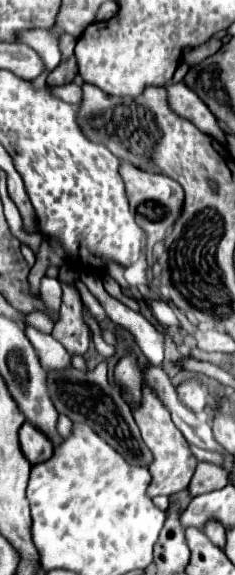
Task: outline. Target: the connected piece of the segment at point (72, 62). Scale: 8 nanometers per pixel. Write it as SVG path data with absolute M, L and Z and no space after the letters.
M71 56L71 58L67 58L65 62L61 62L55 70L49 72L49 76L47 76L47 84L49 84L49 86L71 84L71 82L75 80L77 72L79 72L79 70L77 70L77 60L75 60L75 56Z

